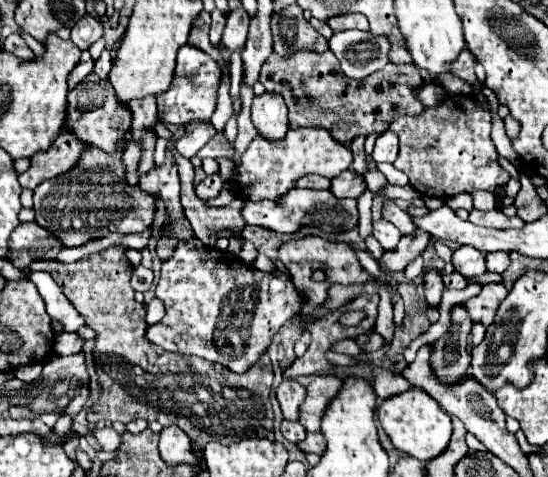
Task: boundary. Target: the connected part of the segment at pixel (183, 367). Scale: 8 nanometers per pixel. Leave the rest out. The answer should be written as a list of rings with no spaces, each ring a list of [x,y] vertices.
[[[112,246],[110,258],[94,256],[94,258],[84,258],[76,260],[72,264],[64,264],[54,260],[54,270],[50,270],[52,278],[58,282],[60,288],[64,288],[66,298],[76,306],[76,310],[82,314],[86,321],[86,326],[96,332],[96,346],[94,346],[94,358],[96,358],[96,372],[100,378],[100,398],[98,402],[90,408],[88,412],[88,422],[96,424],[100,420],[104,422],[116,422],[120,420],[122,424],[128,424],[132,420],[146,420],[146,422],[160,422],[162,426],[180,426],[192,440],[198,440],[198,444],[204,448],[208,442],[218,442],[218,444],[232,444],[244,438],[254,438],[254,436],[268,436],[274,438],[274,424],[272,424],[272,406],[268,400],[270,388],[272,388],[272,364],[268,354],[262,354],[262,358],[246,370],[246,374],[234,374],[232,370],[226,370],[226,366],[210,364],[202,358],[194,356],[180,356],[172,352],[164,352],[152,342],[146,342],[144,332],[146,332],[146,304],[136,302],[134,290],[130,286],[130,268],[132,264],[124,256],[122,246]]]

